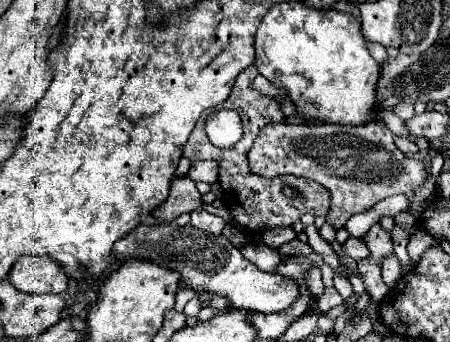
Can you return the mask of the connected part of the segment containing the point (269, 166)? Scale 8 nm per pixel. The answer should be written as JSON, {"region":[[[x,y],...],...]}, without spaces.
{"region":[[[383,122],[365,126],[267,124],[257,136],[257,150],[253,150],[249,166],[265,178],[295,174],[323,184],[333,198],[325,222],[335,228],[345,226],[353,214],[365,212],[393,194],[405,194],[413,204],[415,190],[429,178],[423,160],[403,154],[393,144],[393,132]]]}

